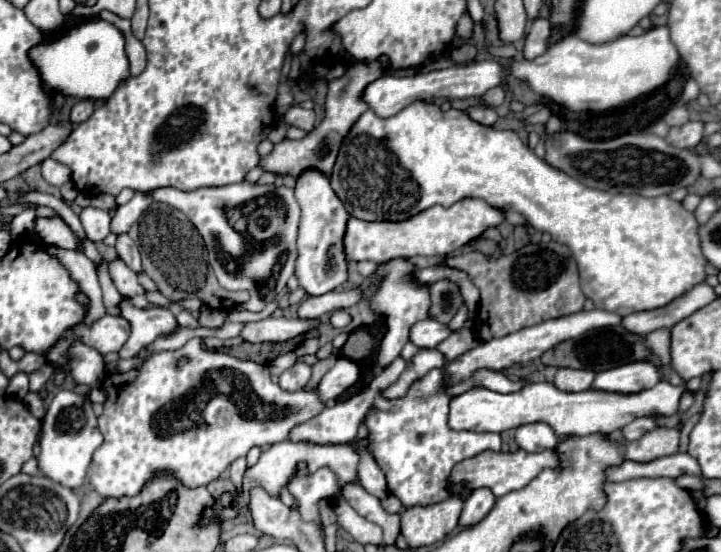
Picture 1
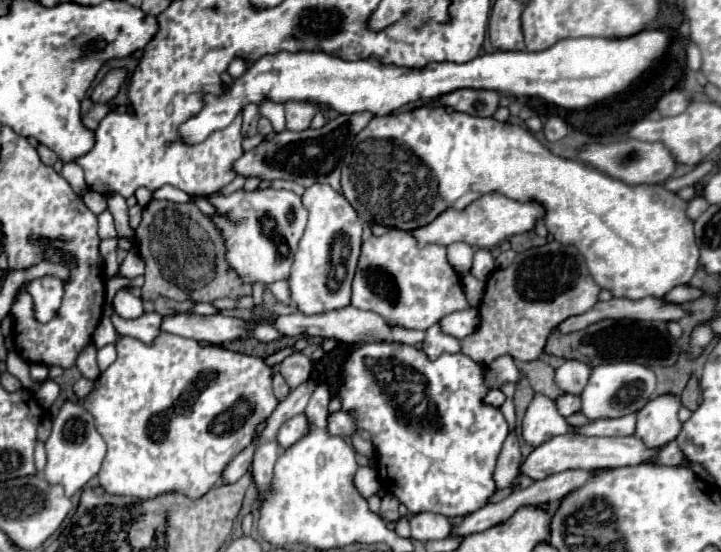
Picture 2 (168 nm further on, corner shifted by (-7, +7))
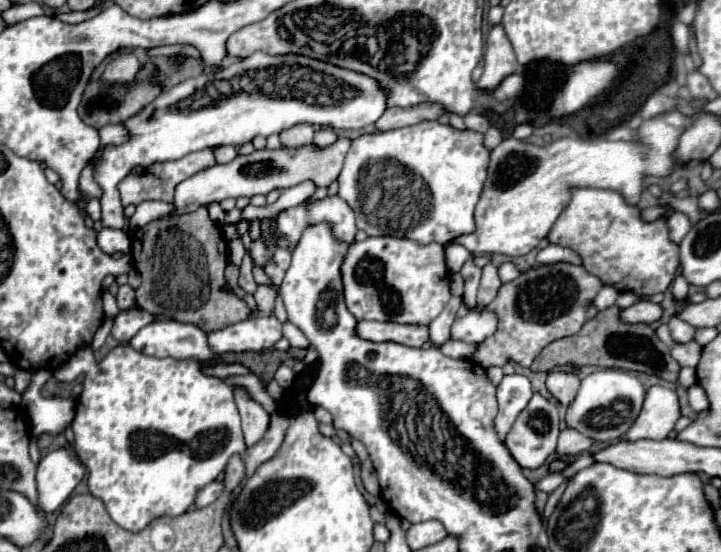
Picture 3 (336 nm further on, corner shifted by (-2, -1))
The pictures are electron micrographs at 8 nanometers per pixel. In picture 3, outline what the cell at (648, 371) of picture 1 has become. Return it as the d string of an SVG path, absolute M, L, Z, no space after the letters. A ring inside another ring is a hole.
M605 369L591 373L585 379L581 379L577 397L567 407L567 415L565 415L567 427L583 433L595 443L613 443L621 439L635 423L635 417L639 415L639 409L643 405L643 397L645 397L645 387L629 371Z

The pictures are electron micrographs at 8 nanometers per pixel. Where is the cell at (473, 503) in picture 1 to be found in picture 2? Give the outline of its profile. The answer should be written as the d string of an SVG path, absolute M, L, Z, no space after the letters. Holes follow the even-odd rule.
M510 433L504 441L504 447L498 455L498 463L496 463L496 471L494 471L494 481L496 481L496 489L506 489L518 475L518 467L520 467L522 455L520 455L520 447L518 447L518 439L514 433Z

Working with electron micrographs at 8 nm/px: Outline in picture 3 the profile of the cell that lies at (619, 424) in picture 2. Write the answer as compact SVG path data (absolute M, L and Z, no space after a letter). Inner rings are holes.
M565 429L559 435L555 455L561 459L563 457L575 457L575 455L589 451L591 447L593 447L593 441L587 441L587 437L583 437L581 433L575 433L575 429Z

